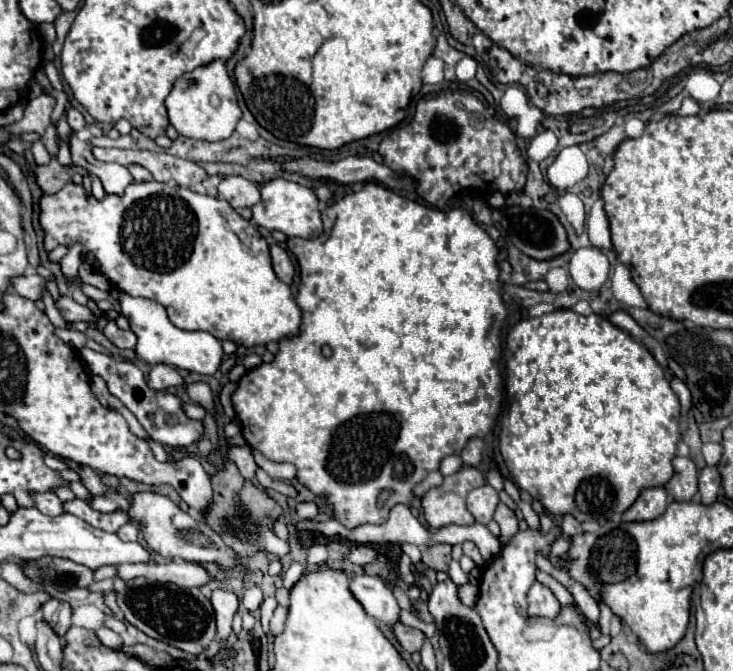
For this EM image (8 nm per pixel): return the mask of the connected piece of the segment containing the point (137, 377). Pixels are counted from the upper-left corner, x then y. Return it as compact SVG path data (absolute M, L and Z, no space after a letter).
M83 348L79 354L81 354L87 370L91 374L101 376L107 382L109 392L113 396L117 396L137 416L141 426L149 432L149 436L155 442L159 442L163 446L169 446L169 448L187 448L187 446L191 446L193 442L197 442L203 436L203 420L191 420L185 414L183 402L181 402L181 398L177 394L163 392L163 390L159 390L159 392L151 390L145 384L143 372L139 368L135 368L135 364L131 364L131 362L113 362L111 356L93 352L89 348Z

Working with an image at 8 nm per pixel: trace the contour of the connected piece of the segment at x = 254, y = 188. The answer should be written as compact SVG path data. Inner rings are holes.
M227 176L219 184L219 196L227 200L235 210L237 208L251 208L261 200L259 186L251 180L245 180L241 176Z

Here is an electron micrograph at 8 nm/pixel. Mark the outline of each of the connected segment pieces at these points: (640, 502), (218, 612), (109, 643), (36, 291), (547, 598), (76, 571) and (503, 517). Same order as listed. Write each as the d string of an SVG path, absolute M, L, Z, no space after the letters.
M663 486L645 488L645 490L641 490L641 494L633 502L633 506L623 512L623 522L653 520L665 512L667 504L669 504L669 496L667 496L667 490Z
M213 590L211 604L213 604L215 616L217 616L217 634L227 638L231 634L231 622L233 622L233 616L237 612L239 600L229 590Z
M105 626L99 628L95 634L97 634L97 638L101 640L101 644L107 646L107 648L119 648L119 646L121 646L121 636L113 630L105 628Z
M33 274L33 276L17 276L11 280L13 284L13 290L23 296L23 298L29 298L29 300L41 300L41 294L45 290L45 284L47 284L47 278L39 276L39 274Z
M535 582L529 592L531 592L531 600L527 600L527 602L531 602L529 604L529 616L555 618L559 614L561 604L557 602L557 598L553 596L553 592L547 586Z
M39 558L33 562L21 562L27 578L39 584L53 584L59 592L69 588L89 588L93 580L93 570L65 558Z
M499 504L497 510L495 510L495 522L499 524L501 528L501 534L499 534L499 540L501 544L509 542L513 538L513 534L517 534L517 518L513 514L513 510L509 510L505 504Z

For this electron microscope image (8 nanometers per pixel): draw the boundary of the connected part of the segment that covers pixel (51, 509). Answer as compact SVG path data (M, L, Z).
M43 492L43 494L33 494L35 498L35 506L47 514L47 516L57 516L57 514L65 514L63 510L63 502L53 494L53 492Z

